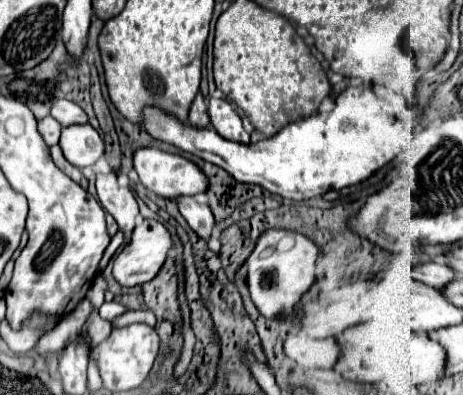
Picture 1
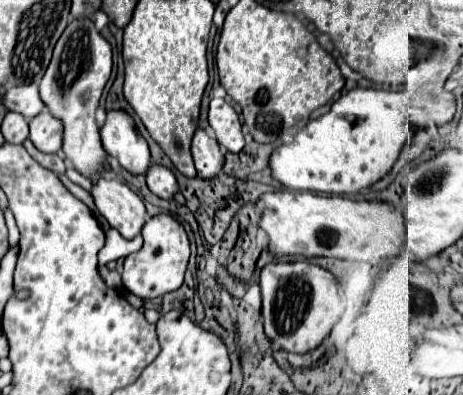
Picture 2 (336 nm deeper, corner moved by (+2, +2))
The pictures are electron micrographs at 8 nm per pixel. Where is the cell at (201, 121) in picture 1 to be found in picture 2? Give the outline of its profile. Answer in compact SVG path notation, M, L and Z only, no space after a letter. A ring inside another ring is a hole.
M197 129L195 131L191 153L193 153L193 159L195 159L197 175L201 179L215 177L223 169L221 145L217 143L215 137L211 137L209 133L205 133L203 129Z

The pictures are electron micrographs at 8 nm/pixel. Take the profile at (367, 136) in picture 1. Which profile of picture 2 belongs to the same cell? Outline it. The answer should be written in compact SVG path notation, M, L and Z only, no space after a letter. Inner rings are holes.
M355 87L345 95L341 95L325 115L309 121L303 129L299 129L291 143L279 145L277 149L273 149L269 157L271 175L277 183L293 191L339 193L339 195L359 193L361 189L373 185L375 181L383 179L391 171L391 167L401 155L401 149L407 137L413 133L411 127L413 125L409 121L409 107L405 105L401 93Z

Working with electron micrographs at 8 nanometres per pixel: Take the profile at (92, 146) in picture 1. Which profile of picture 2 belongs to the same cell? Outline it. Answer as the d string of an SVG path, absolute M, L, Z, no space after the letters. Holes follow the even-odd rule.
M49 111L39 113L37 117L31 119L29 123L29 139L35 143L35 147L43 153L59 153L61 151L61 139L63 139L63 129L61 121L53 117Z

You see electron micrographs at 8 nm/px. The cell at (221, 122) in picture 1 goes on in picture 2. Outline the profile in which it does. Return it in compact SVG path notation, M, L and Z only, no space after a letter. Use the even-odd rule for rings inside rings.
M211 99L209 105L209 125L215 131L217 141L231 153L243 149L243 131L239 115L225 99Z

